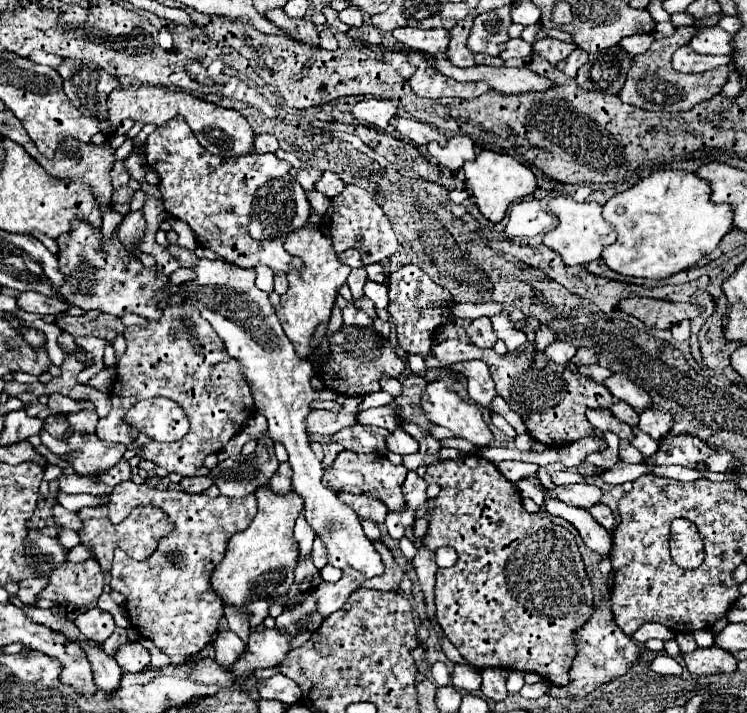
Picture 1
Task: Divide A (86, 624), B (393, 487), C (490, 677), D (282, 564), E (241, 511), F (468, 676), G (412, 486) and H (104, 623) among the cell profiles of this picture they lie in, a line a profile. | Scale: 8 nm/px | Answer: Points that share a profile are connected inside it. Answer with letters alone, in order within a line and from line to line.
A H
B
C
D
E
F
G

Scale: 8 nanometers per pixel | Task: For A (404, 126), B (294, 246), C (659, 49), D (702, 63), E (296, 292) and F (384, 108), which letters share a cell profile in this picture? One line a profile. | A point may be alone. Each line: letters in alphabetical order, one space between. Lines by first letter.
A
B E
C
D
F

